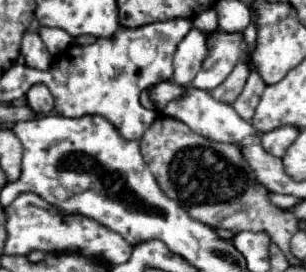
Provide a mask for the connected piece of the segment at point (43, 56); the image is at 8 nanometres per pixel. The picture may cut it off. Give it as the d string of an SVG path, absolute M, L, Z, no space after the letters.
M27 31L23 35L23 39L21 39L21 53L23 53L23 57L25 57L25 61L27 61L29 67L35 67L35 69L47 69L47 67L51 67L53 57L47 51L47 47L45 47L43 39L39 37L39 33Z

